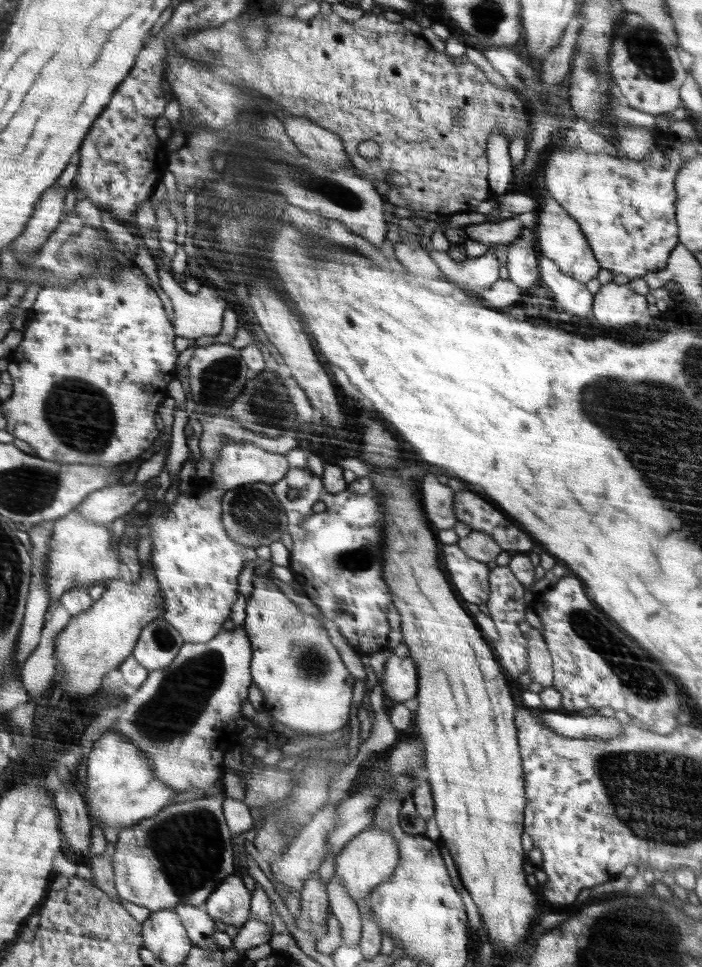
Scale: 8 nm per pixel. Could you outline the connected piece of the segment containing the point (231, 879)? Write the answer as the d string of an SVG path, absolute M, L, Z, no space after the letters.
M237 875L229 876L216 892L209 896L205 903L207 913L213 920L221 920L226 925L241 927L250 917L251 894L246 889L244 881Z

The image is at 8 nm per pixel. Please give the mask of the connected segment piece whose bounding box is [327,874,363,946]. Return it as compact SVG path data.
M334 874L327 885L329 906L333 914L336 915L336 920L339 920L340 923L342 930L341 946L352 946L359 944L363 920L357 902L354 902L349 892L345 891L345 884L341 881L342 879Z

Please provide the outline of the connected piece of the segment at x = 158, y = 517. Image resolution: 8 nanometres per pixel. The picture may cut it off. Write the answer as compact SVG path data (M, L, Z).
M249 442L226 443L225 447L219 448L217 457L211 463L210 478L194 479L193 489L188 495L180 493L166 512L156 511L145 520L146 526L150 528L149 536L152 540L151 566L156 572L158 585L161 585L162 597L165 598L166 612L163 618L178 632L184 642L190 644L207 643L224 630L224 624L230 617L234 601L237 600L240 591L243 568L252 562L252 558L256 558L255 548L241 545L226 532L221 508L225 492L252 482L273 485L290 469L285 455L269 453L266 449Z

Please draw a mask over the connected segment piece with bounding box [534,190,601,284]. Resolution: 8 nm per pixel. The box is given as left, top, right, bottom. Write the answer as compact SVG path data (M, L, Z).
M546 190L540 192L538 197L536 209L539 224L534 229L534 234L542 255L553 260L564 274L572 275L578 282L586 284L589 280L596 279L601 266L586 242L581 225Z

